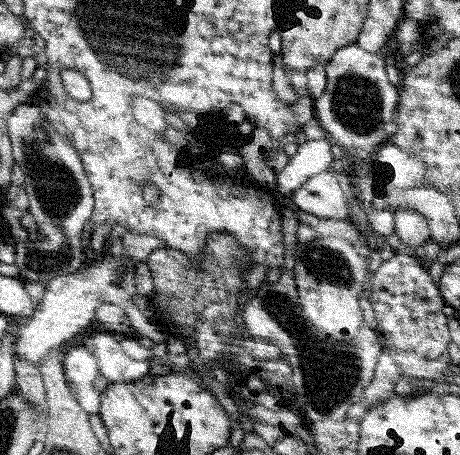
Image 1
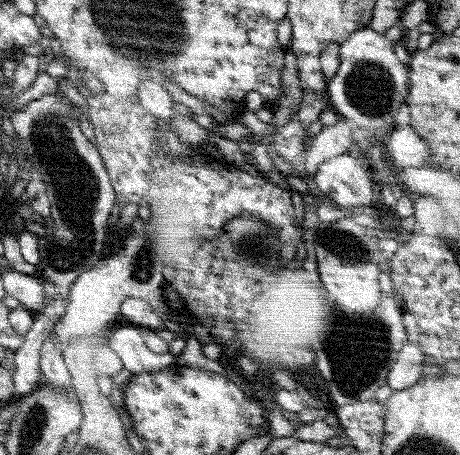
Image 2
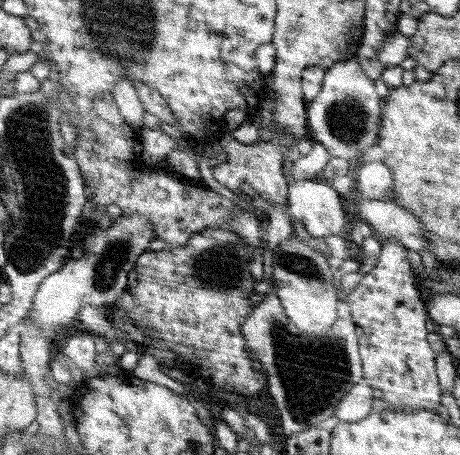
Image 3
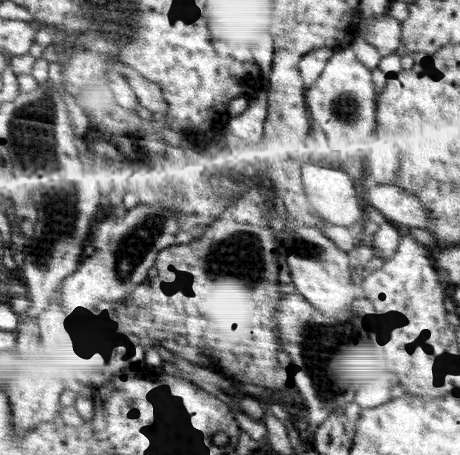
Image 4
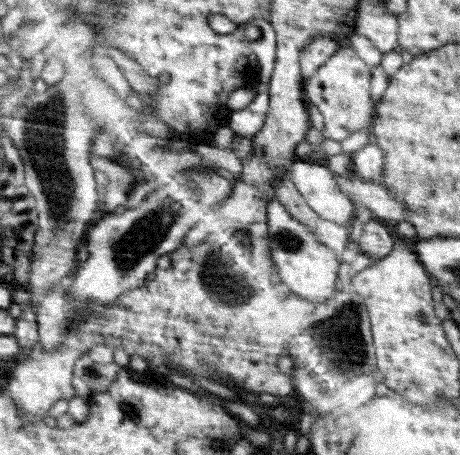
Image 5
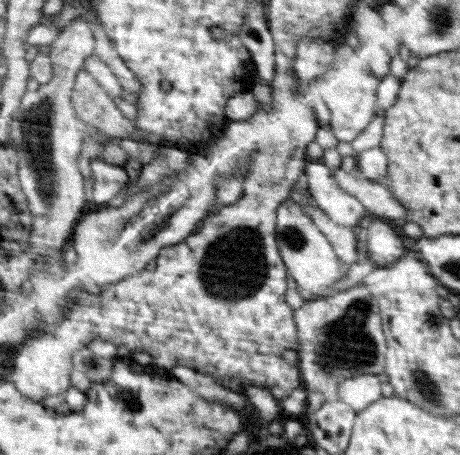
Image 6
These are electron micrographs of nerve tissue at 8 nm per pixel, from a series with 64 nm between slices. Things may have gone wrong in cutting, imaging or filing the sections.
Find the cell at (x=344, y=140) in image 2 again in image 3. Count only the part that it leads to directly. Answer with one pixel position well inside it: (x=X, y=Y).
(x=308, y=168)

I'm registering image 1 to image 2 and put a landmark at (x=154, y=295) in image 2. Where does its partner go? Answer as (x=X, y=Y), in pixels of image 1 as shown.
(x=130, y=302)

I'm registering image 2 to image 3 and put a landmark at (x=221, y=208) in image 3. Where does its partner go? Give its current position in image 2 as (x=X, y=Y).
(x=250, y=189)

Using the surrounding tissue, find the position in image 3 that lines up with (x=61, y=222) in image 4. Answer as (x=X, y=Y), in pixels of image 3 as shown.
(x=45, y=222)

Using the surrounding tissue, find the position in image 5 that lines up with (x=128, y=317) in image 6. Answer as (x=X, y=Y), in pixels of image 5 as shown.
(x=126, y=326)

